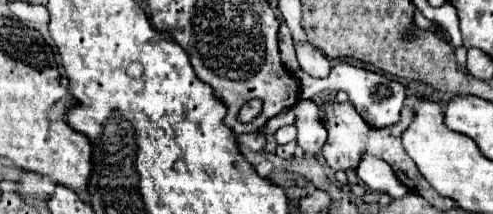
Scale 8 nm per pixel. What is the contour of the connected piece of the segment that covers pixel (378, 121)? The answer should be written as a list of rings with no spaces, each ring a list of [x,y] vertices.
[[[347,61],[335,63],[335,67],[329,73],[331,89],[327,91],[345,91],[349,95],[349,101],[355,105],[359,115],[373,127],[387,127],[399,121],[399,111],[405,101],[405,87],[399,81],[389,79],[387,75],[379,75],[375,71],[367,71],[363,67],[351,65]]]

